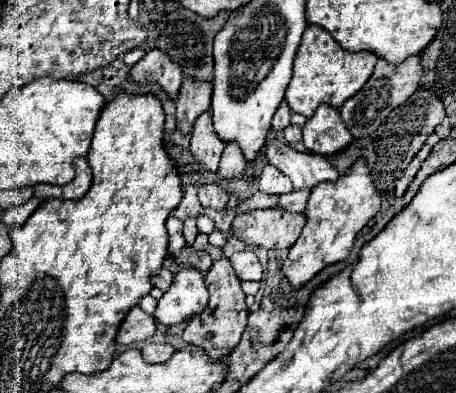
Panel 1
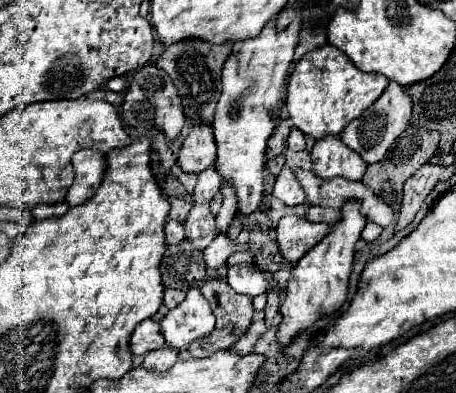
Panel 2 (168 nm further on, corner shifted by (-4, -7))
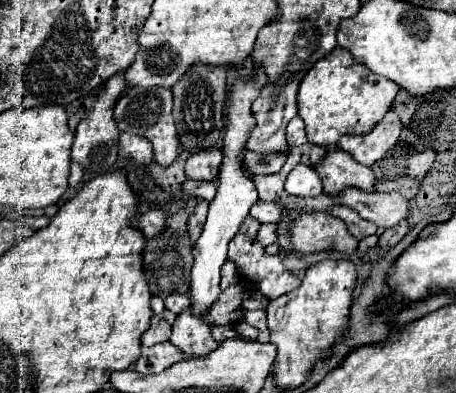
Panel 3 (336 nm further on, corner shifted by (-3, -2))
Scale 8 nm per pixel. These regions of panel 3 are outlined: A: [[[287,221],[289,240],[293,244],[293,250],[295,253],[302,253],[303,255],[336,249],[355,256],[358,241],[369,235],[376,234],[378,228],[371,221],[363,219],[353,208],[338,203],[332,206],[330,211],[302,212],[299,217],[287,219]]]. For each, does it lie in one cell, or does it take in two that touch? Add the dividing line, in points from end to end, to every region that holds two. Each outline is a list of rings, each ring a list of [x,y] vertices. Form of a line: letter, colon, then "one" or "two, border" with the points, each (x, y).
A: two, border (328, 213), (338, 217), (357, 241)

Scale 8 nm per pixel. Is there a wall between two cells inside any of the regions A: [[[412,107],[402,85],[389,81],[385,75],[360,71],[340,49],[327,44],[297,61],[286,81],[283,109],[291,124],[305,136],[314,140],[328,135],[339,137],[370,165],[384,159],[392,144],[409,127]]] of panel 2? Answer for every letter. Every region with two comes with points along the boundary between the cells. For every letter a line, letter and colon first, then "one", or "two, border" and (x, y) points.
A: two, border (389, 81), (380, 96), (358, 118), (353, 119), (340, 132), (339, 136)

